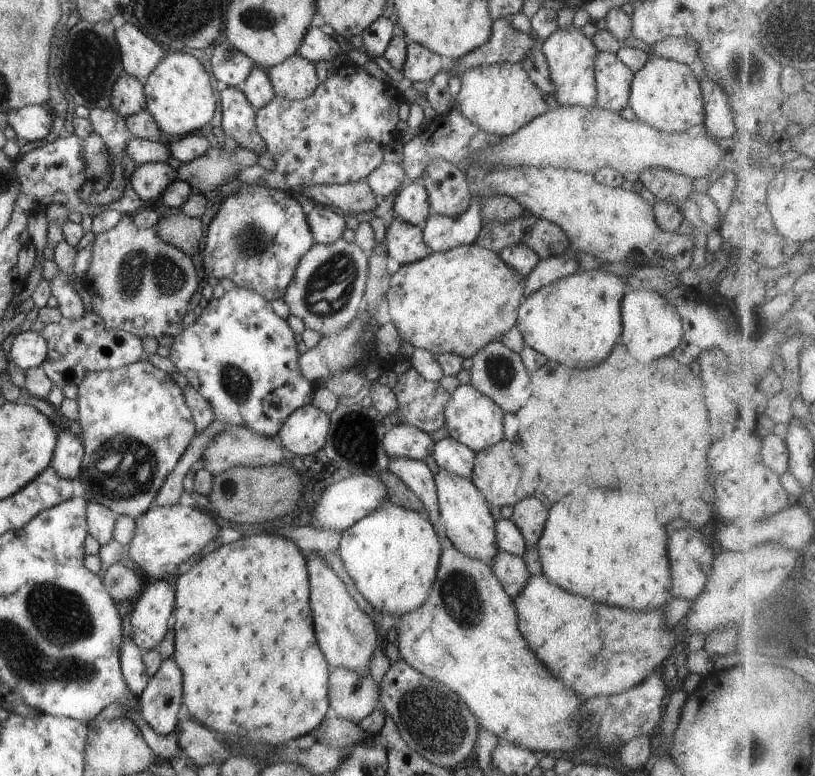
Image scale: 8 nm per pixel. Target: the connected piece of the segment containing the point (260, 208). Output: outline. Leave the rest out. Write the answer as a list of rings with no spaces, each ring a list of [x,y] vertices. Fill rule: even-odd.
[[[243,185],[238,192],[223,199],[219,211],[206,225],[202,266],[210,277],[228,278],[236,287],[253,290],[269,301],[278,300],[283,298],[300,259],[314,243],[302,206],[289,191]]]

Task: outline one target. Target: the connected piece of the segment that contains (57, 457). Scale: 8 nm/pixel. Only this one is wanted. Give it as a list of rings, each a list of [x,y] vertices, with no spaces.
[[[70,429],[56,430],[57,439],[50,466],[64,478],[78,481],[82,471],[85,446]]]

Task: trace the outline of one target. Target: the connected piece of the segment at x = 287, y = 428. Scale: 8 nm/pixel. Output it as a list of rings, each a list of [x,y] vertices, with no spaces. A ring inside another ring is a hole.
[[[310,403],[290,414],[279,430],[277,440],[292,454],[308,456],[324,446],[329,426],[329,415]]]

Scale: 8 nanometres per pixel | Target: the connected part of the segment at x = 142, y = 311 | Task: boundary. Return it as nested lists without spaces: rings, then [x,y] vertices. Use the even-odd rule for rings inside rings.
[[[124,215],[114,228],[95,235],[92,244],[92,262],[91,268],[88,268],[84,276],[83,287],[88,292],[88,280],[94,282],[94,296],[90,286],[89,308],[102,318],[108,328],[128,331],[138,338],[150,336],[158,339],[162,336],[172,336],[175,339],[182,334],[186,328],[182,318],[190,311],[190,298],[198,290],[198,273],[190,255],[164,242],[152,227],[139,230],[134,226],[133,216]],[[136,318],[144,318],[144,324],[133,326],[132,322]]]

